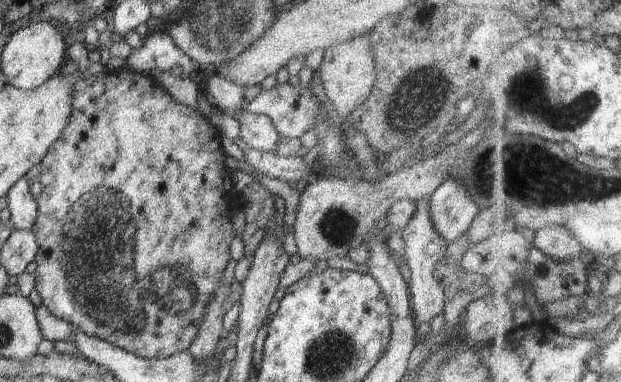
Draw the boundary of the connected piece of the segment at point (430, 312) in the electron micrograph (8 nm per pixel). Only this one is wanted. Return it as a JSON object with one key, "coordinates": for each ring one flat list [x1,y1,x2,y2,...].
{"coordinates":[[430,198,418,200,415,203,415,214,409,224,402,231,405,245,406,263,410,269,409,298,413,317,417,324,443,313,444,296,443,287,435,277,435,267,445,259,448,242,434,229,430,214]]}

